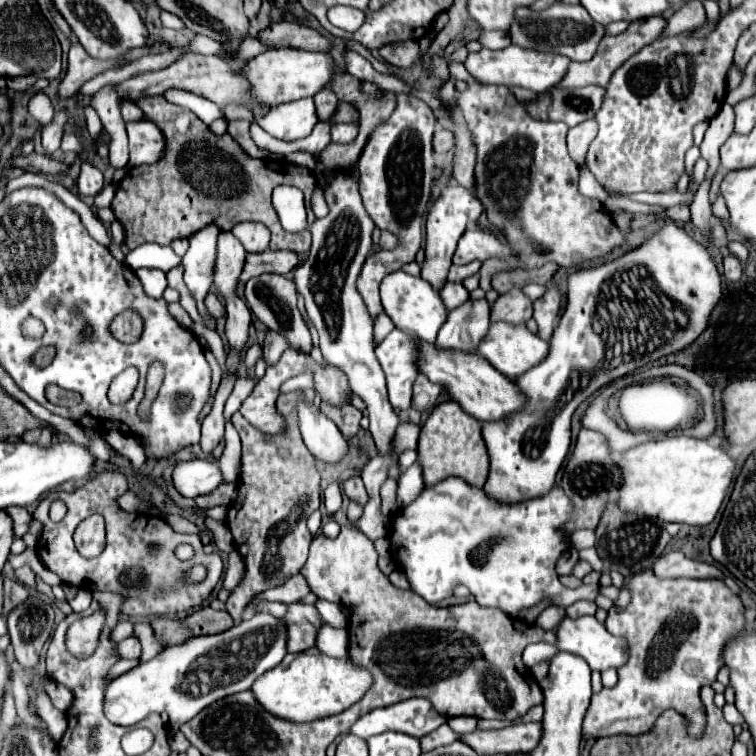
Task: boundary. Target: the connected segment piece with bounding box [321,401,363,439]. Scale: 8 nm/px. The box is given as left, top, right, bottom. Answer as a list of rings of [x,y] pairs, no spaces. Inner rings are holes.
[[[321,401],[323,413],[331,413],[331,421],[339,427],[339,431],[345,435],[345,439],[351,439],[359,431],[359,421],[361,421],[361,411],[355,409],[353,405],[327,405],[327,401]]]

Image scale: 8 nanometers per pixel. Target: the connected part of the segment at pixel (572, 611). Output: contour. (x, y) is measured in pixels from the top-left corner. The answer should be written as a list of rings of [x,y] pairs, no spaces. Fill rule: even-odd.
[[[575,601],[573,605],[567,607],[567,617],[569,619],[577,619],[581,615],[595,615],[597,605],[593,601]]]

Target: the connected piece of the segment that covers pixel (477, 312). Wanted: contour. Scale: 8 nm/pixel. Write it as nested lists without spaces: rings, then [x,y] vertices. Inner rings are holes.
[[[485,299],[467,301],[449,311],[445,325],[439,329],[435,347],[475,353],[489,329],[489,303]]]

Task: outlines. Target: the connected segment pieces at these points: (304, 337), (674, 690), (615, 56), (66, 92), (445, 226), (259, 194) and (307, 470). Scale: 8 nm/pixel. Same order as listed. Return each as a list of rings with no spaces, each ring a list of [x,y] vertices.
[[[273,273],[253,277],[245,285],[245,299],[247,299],[247,305],[251,307],[251,311],[255,313],[255,317],[261,323],[265,323],[267,329],[283,333],[289,347],[299,349],[301,353],[311,353],[311,349],[313,349],[311,333],[309,333],[307,325],[303,323],[301,313],[297,309],[297,291],[295,291],[295,285],[293,285],[293,281],[289,277],[273,275]]]
[[[653,569],[637,573],[623,585],[631,593],[631,603],[623,609],[611,607],[605,619],[605,627],[613,635],[621,635],[629,641],[629,661],[619,669],[619,683],[613,689],[603,689],[599,695],[591,697],[583,721],[585,737],[613,737],[613,735],[639,735],[653,727],[659,713],[665,709],[679,711],[685,719],[691,721],[691,735],[701,735],[705,727],[705,713],[701,709],[699,689],[711,685],[717,677],[717,671],[723,667],[721,651],[725,643],[743,633],[747,623],[743,619],[743,603],[723,581],[719,579],[661,579],[653,575]]]
[[[655,15],[655,17],[639,19],[639,21],[631,23],[627,31],[623,31],[623,33],[615,35],[615,37],[603,37],[603,41],[601,41],[595,57],[593,57],[591,61],[587,61],[587,63],[575,63],[575,61],[573,61],[571,67],[569,67],[569,71],[567,71],[567,75],[563,77],[563,81],[561,81],[557,87],[585,87],[585,85],[601,85],[601,87],[605,87],[605,85],[609,83],[613,71],[615,71],[617,67],[621,67],[621,65],[623,65],[631,55],[635,55],[641,47],[645,47],[647,43],[655,41],[665,25],[667,25],[667,21],[665,21],[663,17],[657,17],[657,15]]]
[[[75,41],[71,45],[71,51],[69,51],[67,75],[65,75],[65,79],[61,81],[61,85],[57,89],[57,99],[59,101],[69,101],[73,95],[79,93],[79,89],[83,87],[85,81],[89,81],[91,77],[95,77],[97,73],[101,73],[109,67],[113,67],[113,63],[101,63],[101,61],[91,59],[85,53],[85,49]]]
[[[451,183],[447,187],[443,187],[443,193],[437,197],[435,205],[431,207],[431,211],[427,215],[427,223],[425,223],[427,237],[425,237],[425,263],[423,263],[423,269],[421,269],[421,277],[425,281],[429,281],[437,291],[447,281],[447,271],[449,271],[451,257],[455,253],[459,237],[465,233],[465,227],[471,221],[479,219],[481,211],[483,211],[481,201],[469,189],[463,189],[457,183]]]
[[[141,97],[137,105],[149,121],[153,121],[165,137],[165,155],[151,165],[139,165],[127,171],[117,185],[111,209],[125,229],[125,245],[135,249],[141,243],[169,245],[173,239],[191,237],[207,225],[231,231],[241,221],[263,223],[271,231],[271,251],[293,251],[305,255],[311,247],[311,231],[289,233],[281,227],[273,209],[271,193],[279,185],[299,187],[307,203],[309,225],[315,221],[311,211],[311,195],[317,181],[307,167],[289,161],[269,161],[249,157],[229,133],[215,135],[191,111],[171,105],[165,97]]]
[[[291,392],[281,394],[276,407],[285,417],[285,431],[279,435],[259,433],[241,413],[231,417],[241,435],[241,477],[237,481],[239,497],[227,507],[227,527],[233,533],[235,549],[245,561],[245,579],[233,589],[227,599],[227,613],[233,621],[241,621],[247,605],[257,593],[283,585],[291,575],[299,573],[307,559],[309,543],[313,539],[307,529],[307,519],[321,505],[319,473],[315,473],[315,459],[305,447],[298,419],[291,419]]]

